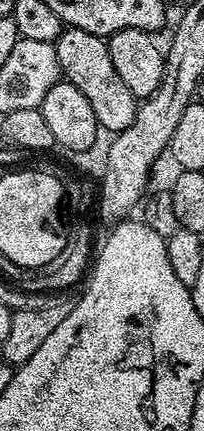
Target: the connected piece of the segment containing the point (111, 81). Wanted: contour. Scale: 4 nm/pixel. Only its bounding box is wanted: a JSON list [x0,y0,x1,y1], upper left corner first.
[54,27,140,135]

